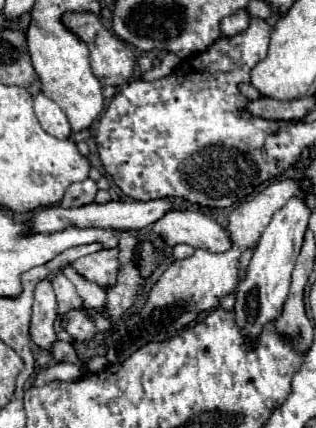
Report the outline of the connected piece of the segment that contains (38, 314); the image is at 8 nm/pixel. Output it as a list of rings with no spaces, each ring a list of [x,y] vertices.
[[[44,279],[36,285],[32,319],[30,319],[30,337],[44,351],[50,351],[52,345],[58,341],[54,331],[54,321],[56,321],[56,297],[50,281]]]

